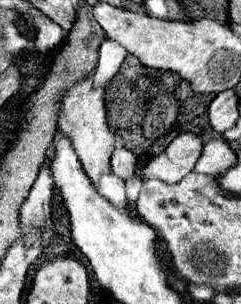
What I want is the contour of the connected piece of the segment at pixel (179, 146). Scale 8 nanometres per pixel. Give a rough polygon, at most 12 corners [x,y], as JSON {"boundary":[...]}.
{"boundary":[[179,134],[137,176],[175,184],[201,156],[201,140]]}

